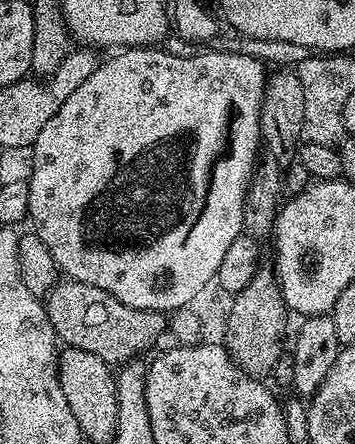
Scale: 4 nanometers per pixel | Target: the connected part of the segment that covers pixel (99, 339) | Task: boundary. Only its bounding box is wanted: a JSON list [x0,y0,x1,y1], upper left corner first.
[45,280,169,367]

